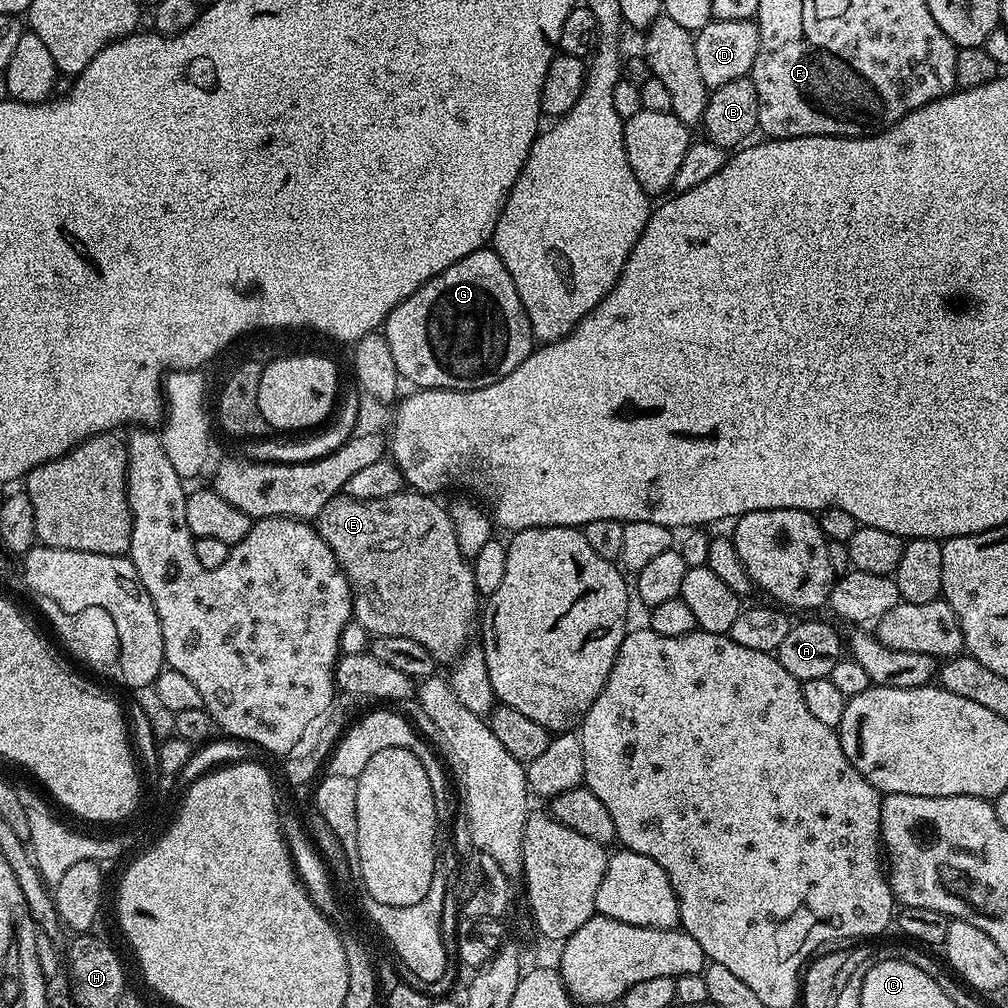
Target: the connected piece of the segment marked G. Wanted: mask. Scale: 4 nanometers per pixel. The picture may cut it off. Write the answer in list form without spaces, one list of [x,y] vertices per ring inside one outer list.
[[[491,246],[474,250],[474,254],[466,254],[466,258],[454,262],[454,266],[442,270],[442,274],[431,276],[419,290],[414,294],[410,294],[410,298],[406,298],[388,315],[387,320],[382,325],[382,335],[384,335],[386,342],[390,346],[390,354],[394,354],[394,366],[398,366],[401,377],[407,383],[409,380],[410,383],[416,384],[412,386],[417,389],[449,388],[455,392],[465,392],[466,390],[485,388],[502,378],[506,378],[506,374],[510,374],[510,370],[517,368],[534,351],[532,327],[526,318],[526,310],[522,306],[522,298],[518,298],[518,290],[514,286],[514,278],[510,278],[510,270],[506,270],[506,266],[502,266],[502,258],[498,258],[496,249]]]

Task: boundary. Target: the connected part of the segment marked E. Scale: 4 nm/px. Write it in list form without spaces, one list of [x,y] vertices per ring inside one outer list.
[[[401,490],[390,494],[386,498],[374,498],[373,500],[359,500],[347,494],[341,494],[330,498],[326,506],[322,506],[320,515],[315,521],[314,527],[320,536],[330,546],[334,558],[338,558],[341,570],[348,575],[352,584],[352,614],[355,623],[361,624],[372,636],[393,636],[394,638],[410,638],[410,642],[418,642],[418,646],[425,648],[428,653],[441,665],[448,666],[460,659],[464,649],[469,647],[472,636],[472,623],[477,623],[478,609],[482,604],[482,597],[474,586],[474,574],[469,557],[462,554],[458,546],[458,534],[454,530],[452,513],[447,507],[436,501],[437,497],[415,490]]]

